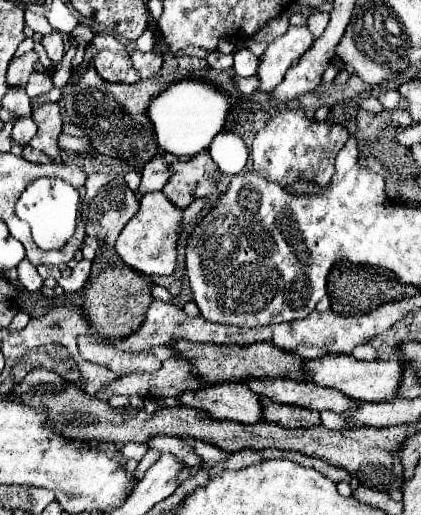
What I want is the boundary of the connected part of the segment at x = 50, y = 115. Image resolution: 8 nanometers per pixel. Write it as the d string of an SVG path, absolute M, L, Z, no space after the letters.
M46 102L42 106L34 106L32 120L38 126L38 134L30 140L30 146L36 150L42 150L46 156L58 160L60 148L58 148L56 140L62 132L62 118L60 118L58 104Z

